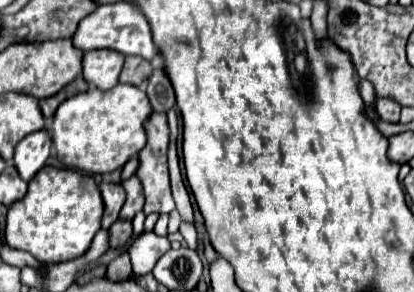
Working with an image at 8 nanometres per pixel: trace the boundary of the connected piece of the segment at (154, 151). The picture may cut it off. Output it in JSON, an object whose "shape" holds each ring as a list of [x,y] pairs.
{"shape":[[[153,111],[145,121],[147,145],[139,151],[137,177],[145,189],[145,213],[171,213],[175,201],[169,189],[167,171],[167,145],[169,145],[169,125],[167,113]]]}

